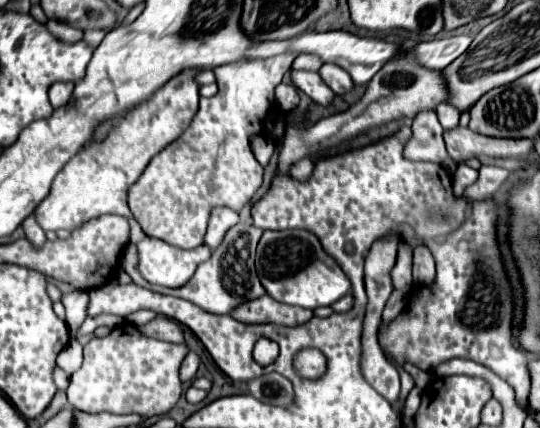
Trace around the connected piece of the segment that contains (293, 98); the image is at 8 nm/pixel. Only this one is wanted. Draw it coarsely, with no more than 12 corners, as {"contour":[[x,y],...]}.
{"contour":[[279,84],[275,100],[281,112],[299,104],[293,84]]}

